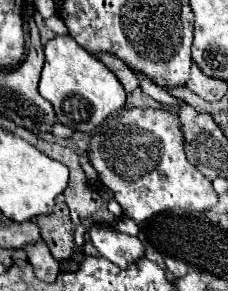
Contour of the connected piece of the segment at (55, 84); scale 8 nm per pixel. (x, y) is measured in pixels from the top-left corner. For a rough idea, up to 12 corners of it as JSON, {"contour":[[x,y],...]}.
{"contour":[[72,37],[44,47],[40,95],[94,131],[126,107],[118,77]]}

